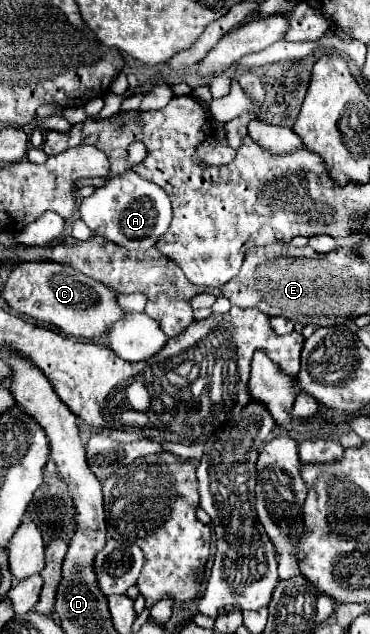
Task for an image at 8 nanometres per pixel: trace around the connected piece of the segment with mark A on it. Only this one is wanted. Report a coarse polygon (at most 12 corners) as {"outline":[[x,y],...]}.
{"outline":[[129,169],[81,201],[95,235],[149,249],[169,229],[159,185]]}

